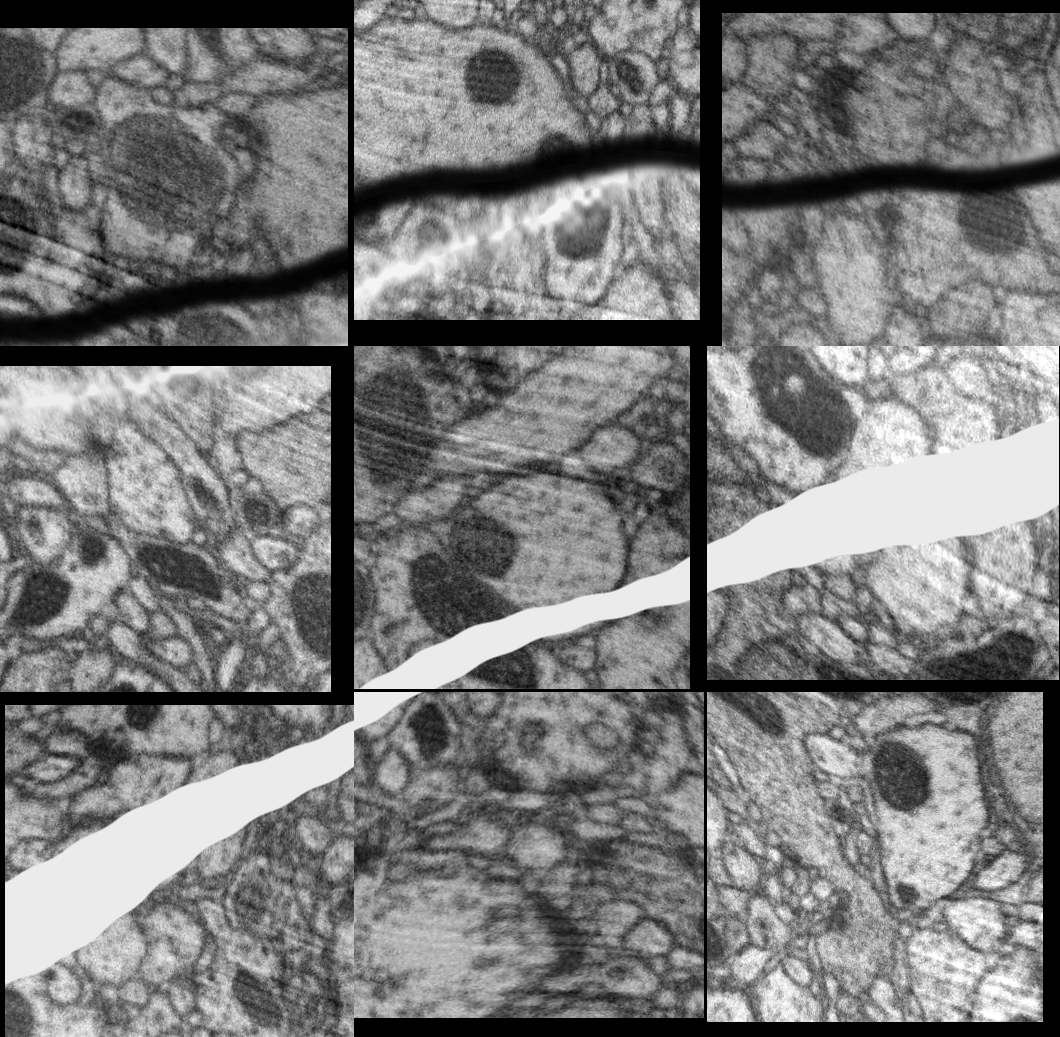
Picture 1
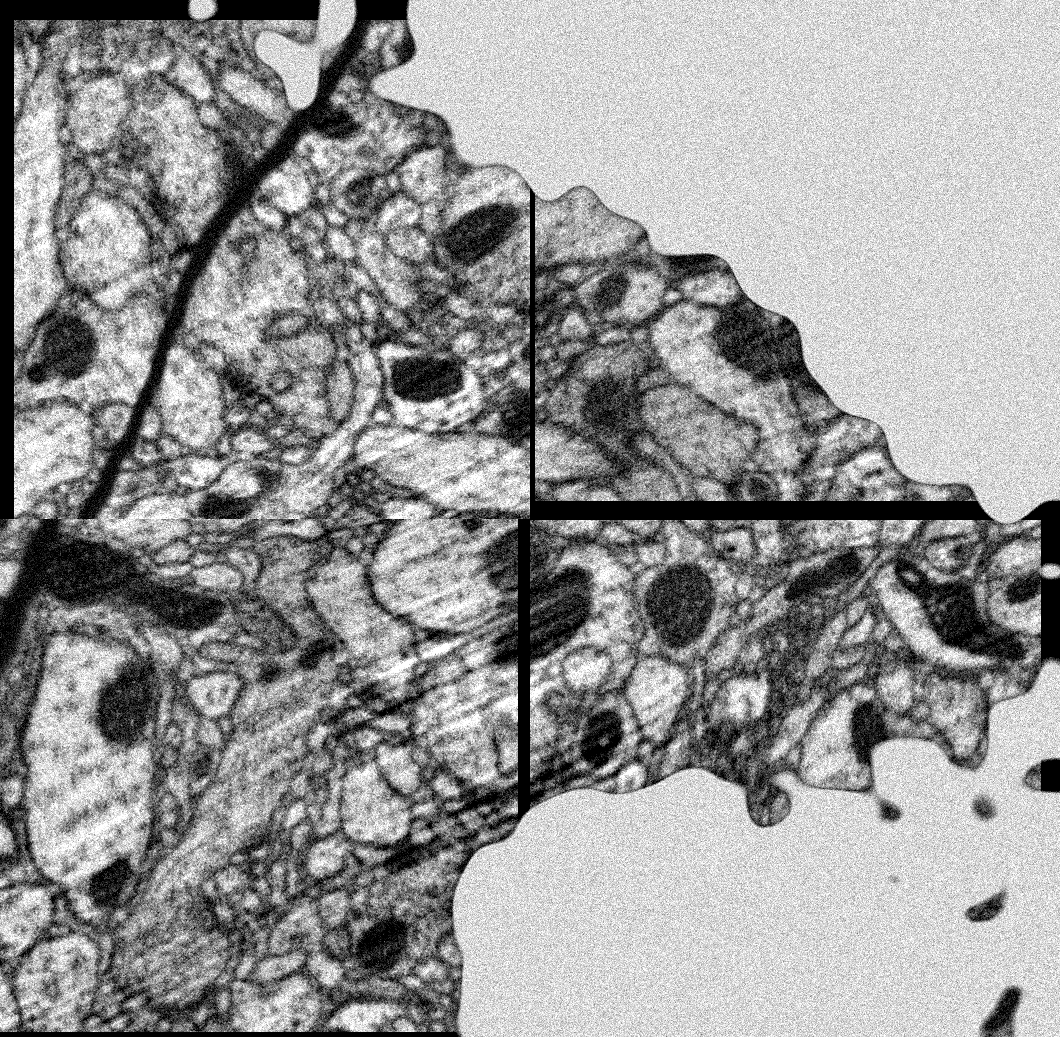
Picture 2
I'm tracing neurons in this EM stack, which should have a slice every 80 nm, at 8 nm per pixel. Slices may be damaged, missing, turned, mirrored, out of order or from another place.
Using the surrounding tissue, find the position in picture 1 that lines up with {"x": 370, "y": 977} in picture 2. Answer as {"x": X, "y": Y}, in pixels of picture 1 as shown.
{"x": 718, "y": 975}

